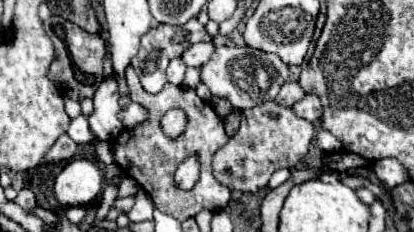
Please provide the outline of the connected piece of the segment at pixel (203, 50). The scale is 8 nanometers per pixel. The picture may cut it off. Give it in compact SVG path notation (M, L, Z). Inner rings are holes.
M194 43L192 47L188 47L184 51L182 59L184 59L184 63L188 67L196 67L198 69L210 59L210 55L212 55L212 43Z

